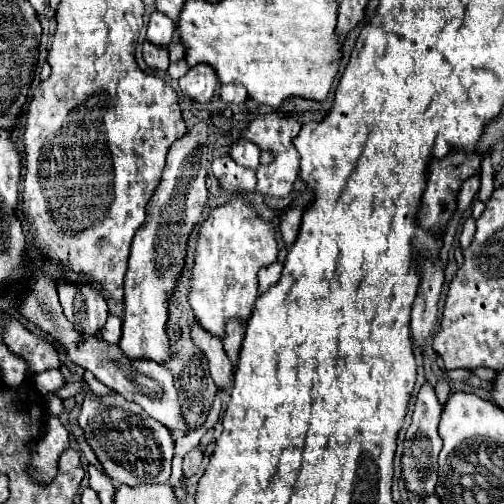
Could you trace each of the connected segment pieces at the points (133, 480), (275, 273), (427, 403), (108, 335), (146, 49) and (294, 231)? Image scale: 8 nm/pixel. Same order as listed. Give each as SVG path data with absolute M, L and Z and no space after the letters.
M88 393L82 403L82 413L78 419L86 433L90 447L104 465L104 471L118 483L124 485L156 485L166 483L170 477L170 463L174 455L174 439L170 431L144 413L142 407L122 399L118 393L100 397Z
M278 261L264 267L258 273L258 293L264 293L266 289L270 289L280 279L280 273L282 273L282 263L278 263Z
M426 381L422 389L416 395L416 405L412 413L412 423L406 431L404 437L404 451L400 459L402 467L402 479L406 483L406 489L424 499L428 493L436 493L436 483L438 483L438 453L442 449L442 439L438 437L438 421L440 421L442 405L438 403L434 387Z
M110 315L100 335L102 335L102 339L104 339L104 341L110 341L110 345L118 345L120 335L122 335L122 321L120 321L118 317Z
M148 41L142 43L142 53L144 53L144 61L146 65L154 71L154 73L162 73L168 69L168 49L164 47L156 47Z
M288 207L284 213L280 213L280 237L286 247L290 247L298 235L302 219L302 207Z

